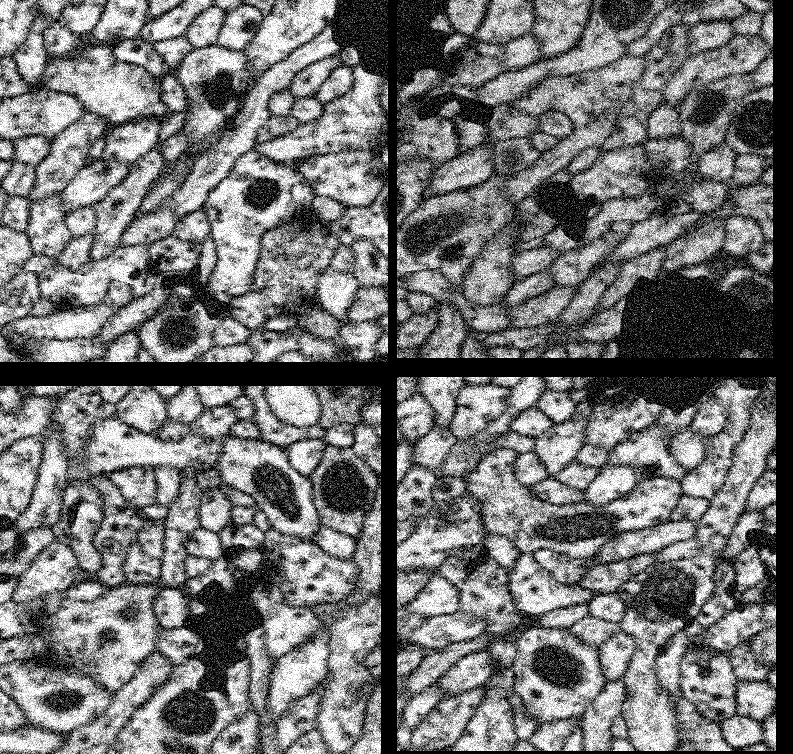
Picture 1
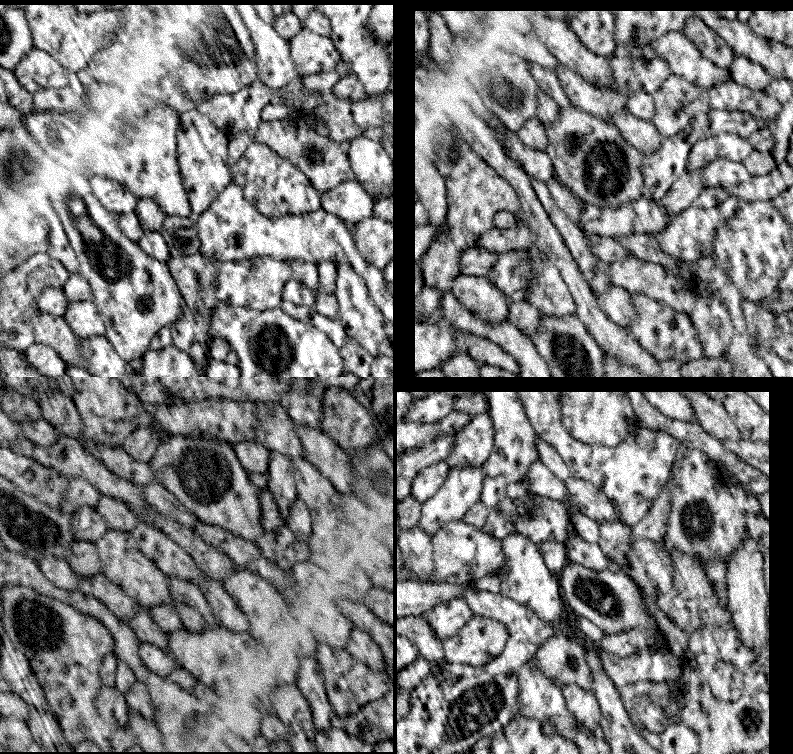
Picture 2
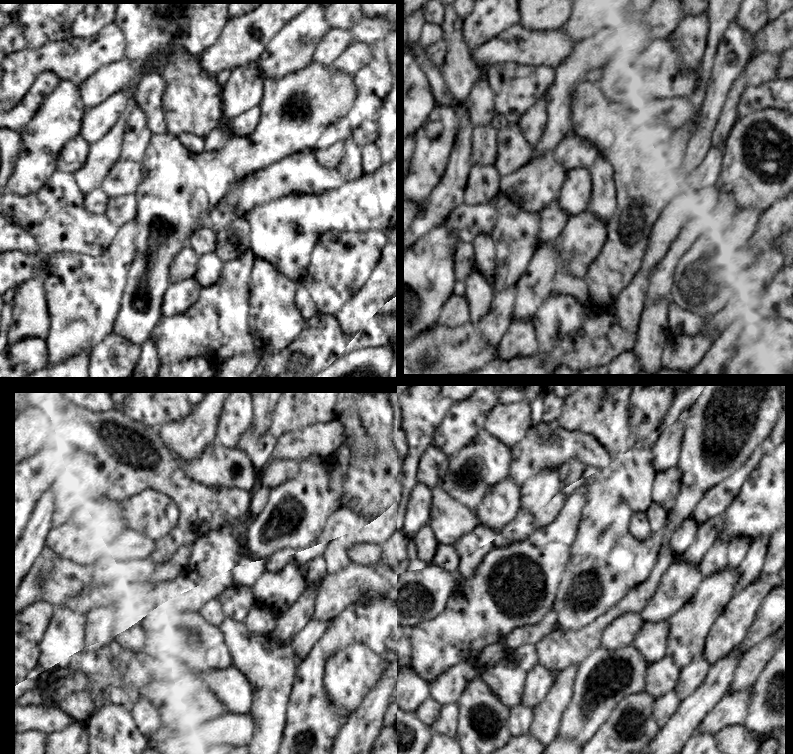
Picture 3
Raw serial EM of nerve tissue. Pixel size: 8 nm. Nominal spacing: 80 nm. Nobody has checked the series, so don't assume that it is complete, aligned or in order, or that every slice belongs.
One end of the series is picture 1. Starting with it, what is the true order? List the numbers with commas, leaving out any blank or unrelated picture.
1, 3, 2

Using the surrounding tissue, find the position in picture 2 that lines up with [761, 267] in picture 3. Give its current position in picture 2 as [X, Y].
[575, 61]

